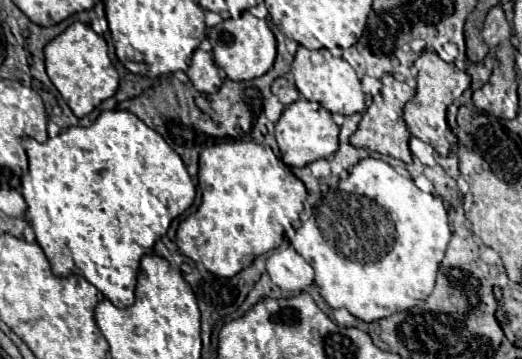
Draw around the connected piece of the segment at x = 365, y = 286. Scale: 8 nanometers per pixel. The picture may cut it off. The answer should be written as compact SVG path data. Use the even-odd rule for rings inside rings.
M364 158L352 168L346 180L340 180L334 190L322 196L290 244L314 268L314 284L332 308L346 308L358 320L374 322L392 316L392 312L424 304L434 290L436 272L450 236L448 214L440 196L422 192L410 178L398 174L384 160Z

